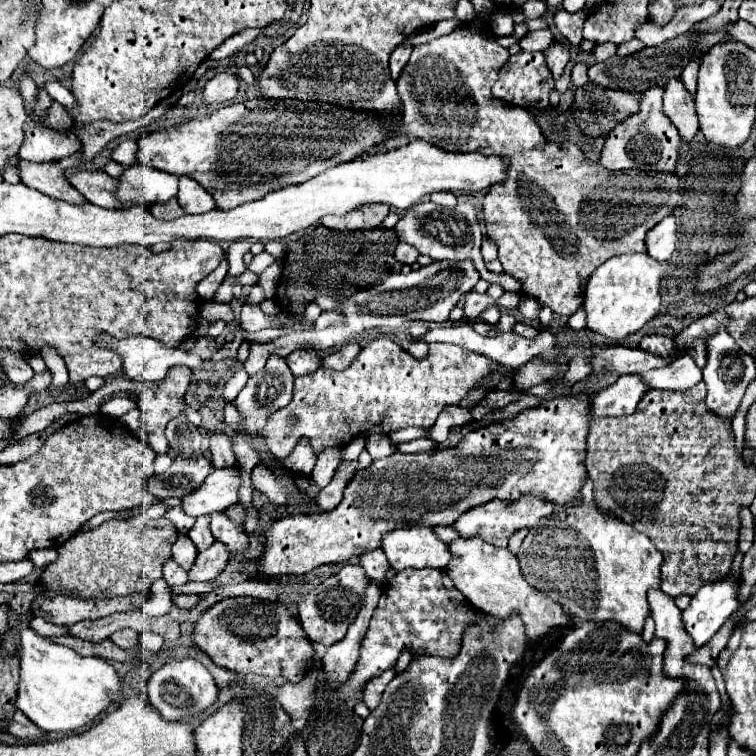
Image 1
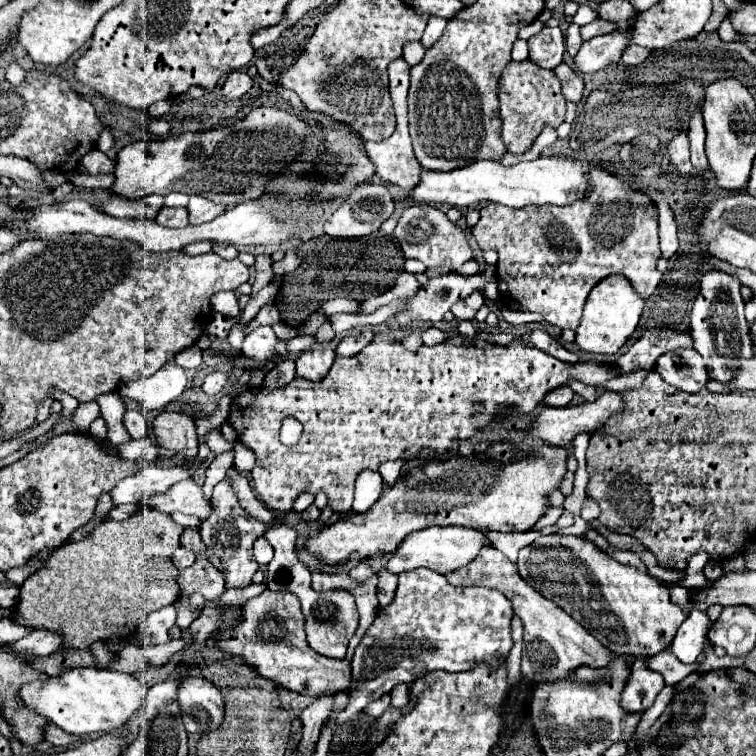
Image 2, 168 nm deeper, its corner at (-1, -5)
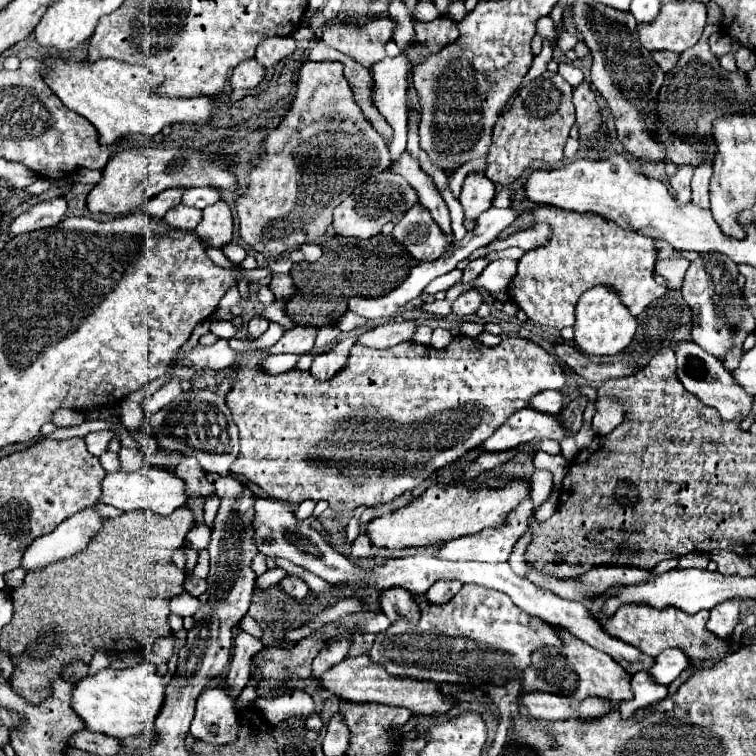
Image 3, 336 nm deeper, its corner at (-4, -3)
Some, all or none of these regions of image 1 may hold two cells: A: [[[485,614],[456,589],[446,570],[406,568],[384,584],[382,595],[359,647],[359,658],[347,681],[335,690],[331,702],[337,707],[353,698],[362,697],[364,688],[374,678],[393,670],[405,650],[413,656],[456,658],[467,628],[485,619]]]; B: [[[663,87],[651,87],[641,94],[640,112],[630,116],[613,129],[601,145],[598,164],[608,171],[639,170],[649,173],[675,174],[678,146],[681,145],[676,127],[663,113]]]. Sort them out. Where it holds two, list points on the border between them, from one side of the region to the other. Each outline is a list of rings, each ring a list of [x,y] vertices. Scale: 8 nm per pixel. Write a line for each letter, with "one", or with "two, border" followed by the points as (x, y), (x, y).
A: one
B: one

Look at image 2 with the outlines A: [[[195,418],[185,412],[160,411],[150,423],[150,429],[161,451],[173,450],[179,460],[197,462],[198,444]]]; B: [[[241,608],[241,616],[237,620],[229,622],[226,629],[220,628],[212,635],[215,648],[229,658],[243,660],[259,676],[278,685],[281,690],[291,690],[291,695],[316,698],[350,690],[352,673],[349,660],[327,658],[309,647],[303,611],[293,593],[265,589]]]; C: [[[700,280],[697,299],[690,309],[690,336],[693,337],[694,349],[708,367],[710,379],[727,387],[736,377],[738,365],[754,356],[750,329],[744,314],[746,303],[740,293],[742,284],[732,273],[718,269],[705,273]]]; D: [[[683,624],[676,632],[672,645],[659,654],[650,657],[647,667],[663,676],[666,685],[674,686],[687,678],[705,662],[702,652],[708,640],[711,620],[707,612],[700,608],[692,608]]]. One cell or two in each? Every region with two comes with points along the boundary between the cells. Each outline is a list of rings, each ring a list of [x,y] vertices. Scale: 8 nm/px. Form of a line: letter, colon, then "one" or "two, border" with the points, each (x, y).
A: one
B: one
C: one
D: two, border (669, 648), (684, 663), (691, 663), (702, 652)

